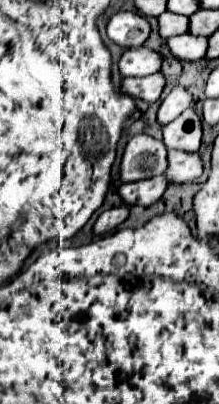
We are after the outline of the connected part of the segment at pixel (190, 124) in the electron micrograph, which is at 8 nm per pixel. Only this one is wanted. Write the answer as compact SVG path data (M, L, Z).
M188 108L174 122L162 128L164 130L164 146L168 150L196 152L202 142L202 122L194 108Z

